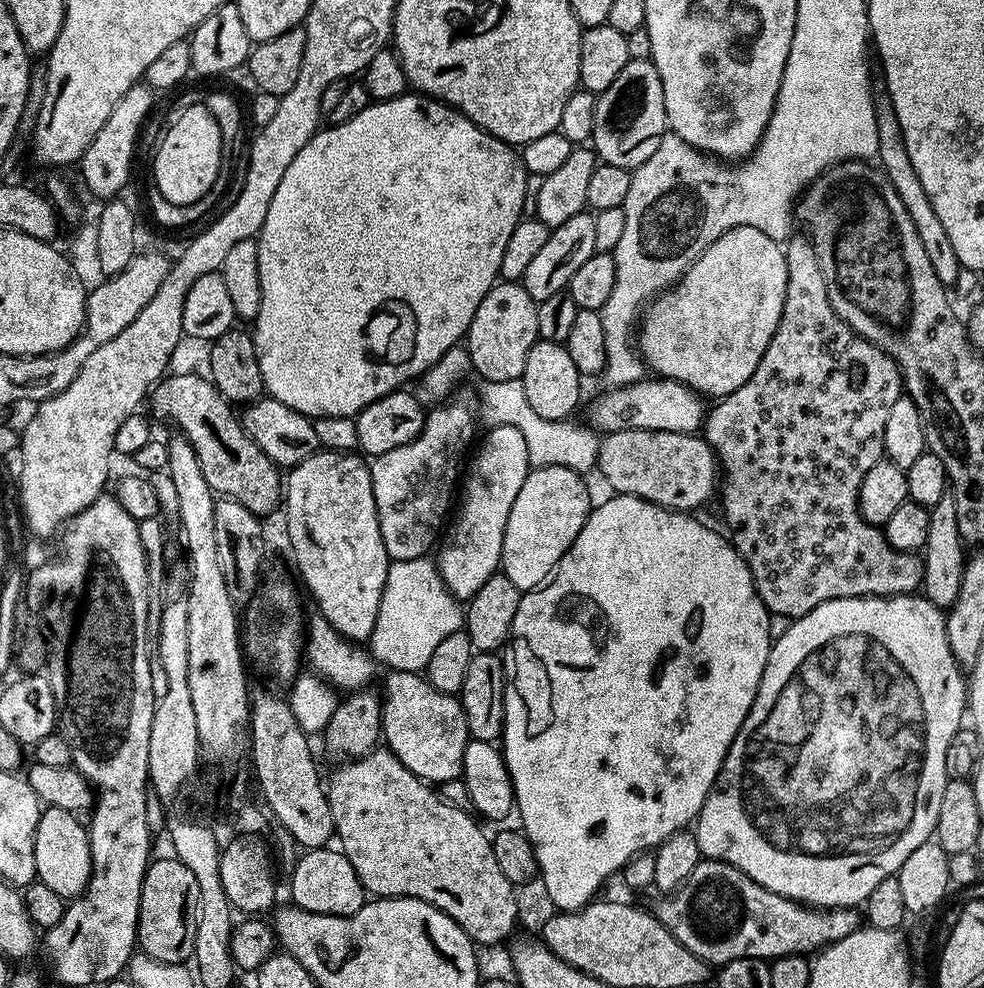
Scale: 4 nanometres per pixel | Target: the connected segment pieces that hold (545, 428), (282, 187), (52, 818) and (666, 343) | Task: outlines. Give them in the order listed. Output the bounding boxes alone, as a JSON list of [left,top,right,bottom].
[[478,380,601,474],[254,94,528,418],[34,807,92,898],[638,226,786,398]]

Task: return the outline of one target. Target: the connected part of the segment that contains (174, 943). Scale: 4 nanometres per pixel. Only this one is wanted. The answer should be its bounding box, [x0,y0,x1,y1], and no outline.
[136,859,199,964]

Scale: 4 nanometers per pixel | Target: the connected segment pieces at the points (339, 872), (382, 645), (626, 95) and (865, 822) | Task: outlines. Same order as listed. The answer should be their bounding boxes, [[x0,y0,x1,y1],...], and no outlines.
[[292,846,366,916],[370,556,466,673],[591,60,668,170],[694,594,966,910]]

